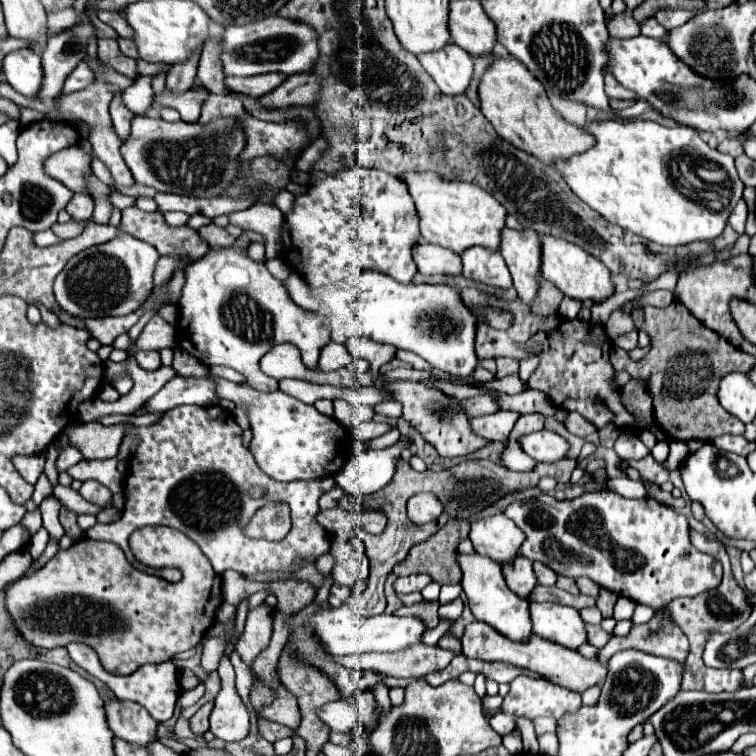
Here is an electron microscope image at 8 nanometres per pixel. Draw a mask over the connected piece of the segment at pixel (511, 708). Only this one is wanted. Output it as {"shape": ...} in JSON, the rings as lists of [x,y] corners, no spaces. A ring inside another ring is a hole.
{"shape":[[[517,676],[515,680],[511,680],[511,690],[509,694],[503,698],[501,710],[491,718],[491,728],[499,734],[507,734],[515,728],[519,718],[541,718],[541,716],[553,716],[553,718],[563,718],[565,714],[575,714],[581,708],[581,694],[575,694],[567,688],[555,686],[547,680],[537,680],[537,678],[529,678],[529,676]]]}

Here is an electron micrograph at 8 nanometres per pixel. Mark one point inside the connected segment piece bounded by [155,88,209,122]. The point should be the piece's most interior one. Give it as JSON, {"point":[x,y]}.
{"point":[187,104]}

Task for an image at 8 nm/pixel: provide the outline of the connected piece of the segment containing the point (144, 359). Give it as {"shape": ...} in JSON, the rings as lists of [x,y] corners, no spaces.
{"shape":[[[151,350],[151,352],[135,352],[135,358],[139,362],[141,368],[145,370],[157,370],[161,366],[161,356],[157,350]]]}

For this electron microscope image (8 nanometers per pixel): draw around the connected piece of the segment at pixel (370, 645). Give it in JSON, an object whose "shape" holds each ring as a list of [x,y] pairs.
{"shape":[[[349,604],[341,608],[331,608],[325,612],[317,612],[311,618],[313,632],[319,636],[323,646],[333,656],[349,656],[349,654],[367,654],[367,652],[399,652],[413,644],[421,644],[423,634],[427,632],[425,622],[419,616],[395,616],[395,614],[379,614],[371,618],[359,616]]]}

